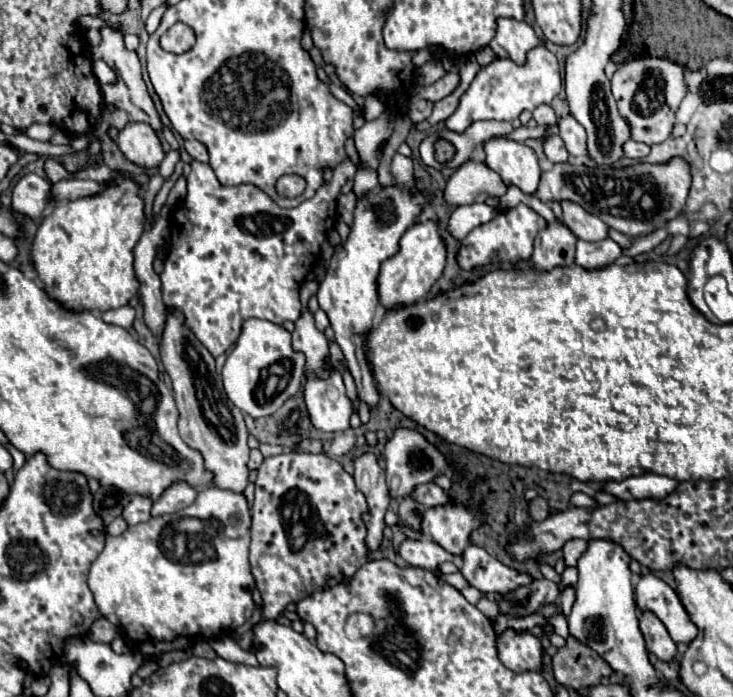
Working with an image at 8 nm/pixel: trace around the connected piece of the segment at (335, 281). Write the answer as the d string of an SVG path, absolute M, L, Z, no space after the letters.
M377 186L377 190L369 192L363 200L359 200L349 238L343 246L335 248L335 254L333 254L335 258L343 258L343 260L329 262L327 280L323 280L317 290L319 306L327 312L331 320L331 326L335 330L335 342L341 346L345 354L347 366L357 384L359 398L365 400L369 406L375 406L379 402L379 392L375 388L375 380L365 354L365 342L371 330L375 308L379 304L379 298L377 298L379 266L383 260L387 260L399 250L399 238L411 224L415 224L423 204L427 204L429 198L431 194L421 190L417 190L415 194L409 194L401 186L387 186L387 188Z

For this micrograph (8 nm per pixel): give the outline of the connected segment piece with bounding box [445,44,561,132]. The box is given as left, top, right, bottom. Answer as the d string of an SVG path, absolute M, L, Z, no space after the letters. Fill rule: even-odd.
M535 46L527 52L525 64L515 64L513 60L495 58L493 62L481 66L475 80L459 100L459 108L445 120L445 126L453 132L465 132L465 128L475 120L515 120L523 110L535 110L541 104L551 104L551 100L561 90L561 72L553 52L545 46Z

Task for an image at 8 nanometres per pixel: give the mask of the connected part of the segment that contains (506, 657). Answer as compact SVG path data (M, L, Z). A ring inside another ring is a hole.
M507 628L495 640L499 660L513 672L541 672L543 670L543 648L539 636L531 632L519 632Z

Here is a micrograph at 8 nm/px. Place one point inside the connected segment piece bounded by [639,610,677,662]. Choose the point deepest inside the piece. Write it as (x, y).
(658, 641)

